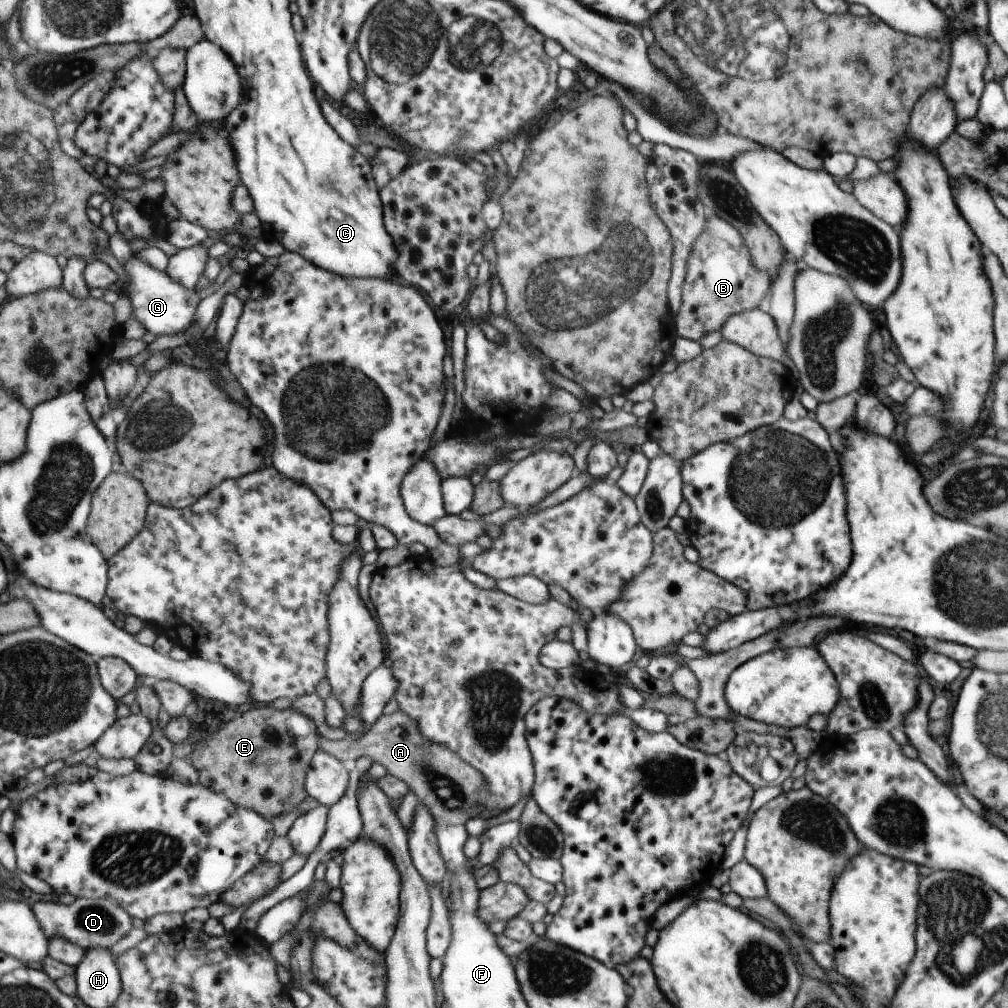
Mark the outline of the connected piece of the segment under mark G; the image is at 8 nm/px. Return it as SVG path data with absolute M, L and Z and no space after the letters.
M131 254L131 257L122 264L125 270L125 275L128 280L128 294L131 298L131 303L134 309L134 316L139 323L144 325L145 331L156 337L160 336L175 336L175 334L185 334L193 328L195 318L197 318L197 306L201 302L201 296L197 294L195 289L189 289L178 281L172 278L167 271L158 270L142 259L139 255Z

